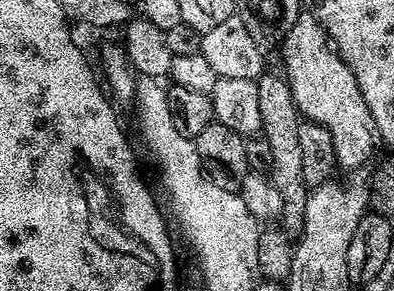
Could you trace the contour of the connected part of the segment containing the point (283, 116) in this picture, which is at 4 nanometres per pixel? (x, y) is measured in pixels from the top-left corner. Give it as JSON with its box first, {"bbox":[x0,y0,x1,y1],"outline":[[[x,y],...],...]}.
{"bbox":[256,73,310,236],"outline":[[[262,73],[261,77],[256,79],[261,121],[259,134],[267,140],[268,147],[271,148],[267,177],[271,184],[275,184],[279,200],[282,201],[280,229],[290,236],[297,236],[303,228],[303,212],[307,208],[307,196],[310,192],[310,187],[306,186],[303,180],[303,163],[299,160],[299,124],[303,119],[289,91],[289,83],[280,73],[269,73]]]}

